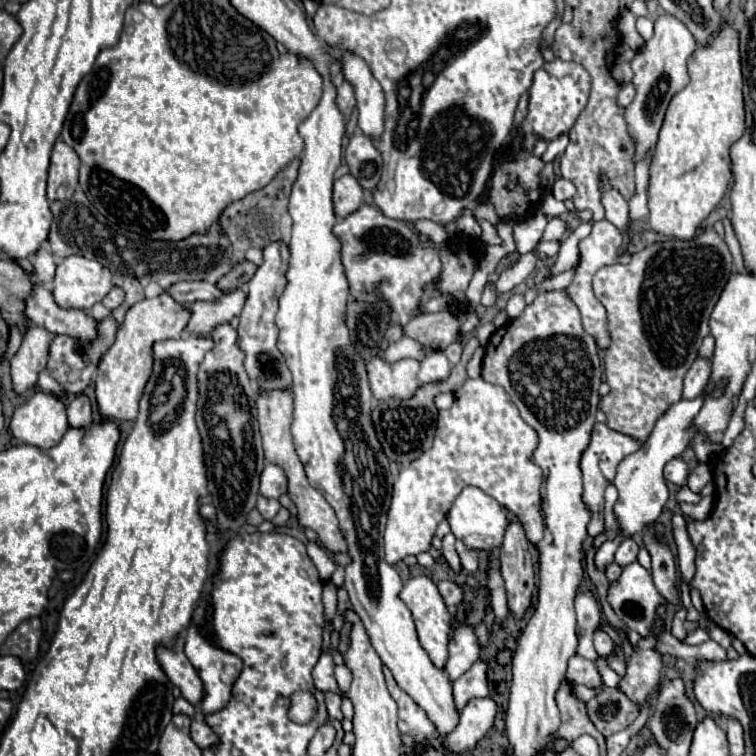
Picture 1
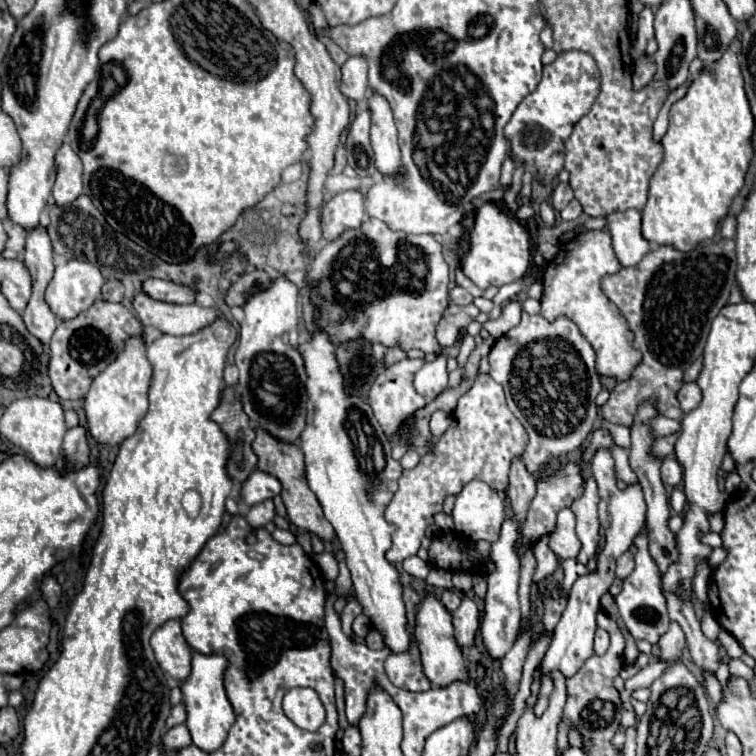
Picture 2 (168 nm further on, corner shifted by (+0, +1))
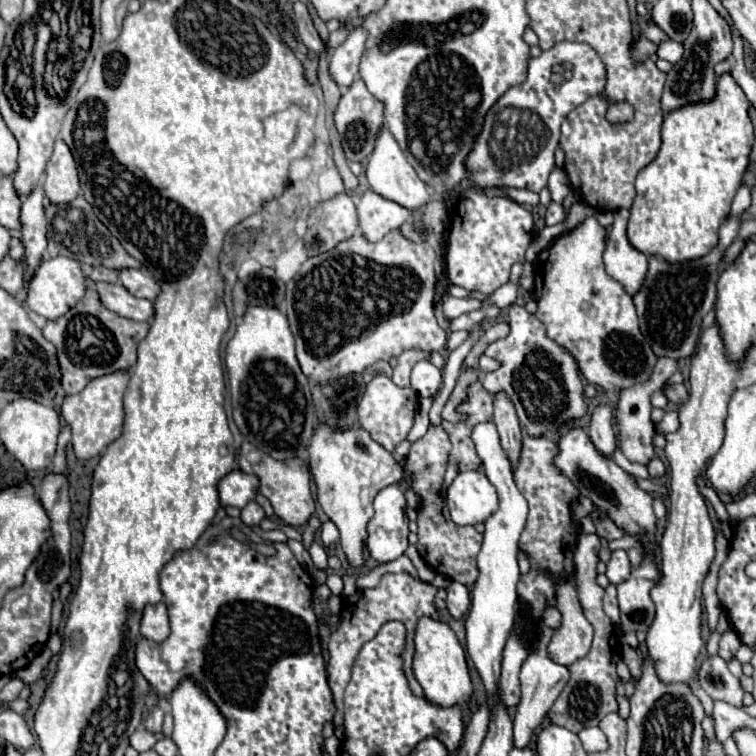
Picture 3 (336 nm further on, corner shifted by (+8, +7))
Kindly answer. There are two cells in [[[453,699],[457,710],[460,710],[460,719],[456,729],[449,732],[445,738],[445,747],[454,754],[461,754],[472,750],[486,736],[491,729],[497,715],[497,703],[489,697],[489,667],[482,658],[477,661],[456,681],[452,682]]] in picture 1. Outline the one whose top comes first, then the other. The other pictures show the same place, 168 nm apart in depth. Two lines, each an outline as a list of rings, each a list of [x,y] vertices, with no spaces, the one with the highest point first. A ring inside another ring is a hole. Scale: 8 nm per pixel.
[[[482,658],[456,681],[452,682],[453,699],[457,710],[462,710],[472,698],[483,698],[490,694],[489,667]]]
[[[492,697],[472,698],[460,710],[456,729],[445,738],[445,747],[454,754],[472,750],[491,729],[497,715],[497,703]]]

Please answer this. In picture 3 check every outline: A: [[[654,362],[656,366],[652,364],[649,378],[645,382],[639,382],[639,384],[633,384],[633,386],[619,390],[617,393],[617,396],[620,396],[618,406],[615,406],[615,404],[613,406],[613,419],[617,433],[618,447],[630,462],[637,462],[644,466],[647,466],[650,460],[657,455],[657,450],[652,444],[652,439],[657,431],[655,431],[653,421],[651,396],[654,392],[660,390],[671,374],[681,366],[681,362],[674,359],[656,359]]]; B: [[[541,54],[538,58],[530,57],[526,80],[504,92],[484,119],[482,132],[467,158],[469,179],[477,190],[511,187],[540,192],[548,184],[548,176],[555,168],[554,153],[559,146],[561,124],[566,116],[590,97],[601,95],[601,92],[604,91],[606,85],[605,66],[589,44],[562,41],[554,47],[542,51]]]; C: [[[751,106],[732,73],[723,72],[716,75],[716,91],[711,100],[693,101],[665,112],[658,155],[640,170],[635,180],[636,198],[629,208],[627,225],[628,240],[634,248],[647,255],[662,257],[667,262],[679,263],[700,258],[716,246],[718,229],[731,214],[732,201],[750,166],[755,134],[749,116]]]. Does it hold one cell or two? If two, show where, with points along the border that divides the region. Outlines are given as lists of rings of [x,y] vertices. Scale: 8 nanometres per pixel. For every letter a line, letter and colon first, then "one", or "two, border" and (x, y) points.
A: one
B: one
C: one

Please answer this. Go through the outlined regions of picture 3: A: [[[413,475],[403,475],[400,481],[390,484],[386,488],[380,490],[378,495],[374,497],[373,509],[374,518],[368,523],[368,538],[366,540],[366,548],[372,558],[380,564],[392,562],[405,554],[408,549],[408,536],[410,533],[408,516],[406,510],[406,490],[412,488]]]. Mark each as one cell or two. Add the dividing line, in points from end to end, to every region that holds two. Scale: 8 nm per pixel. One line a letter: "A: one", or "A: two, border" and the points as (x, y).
A: one

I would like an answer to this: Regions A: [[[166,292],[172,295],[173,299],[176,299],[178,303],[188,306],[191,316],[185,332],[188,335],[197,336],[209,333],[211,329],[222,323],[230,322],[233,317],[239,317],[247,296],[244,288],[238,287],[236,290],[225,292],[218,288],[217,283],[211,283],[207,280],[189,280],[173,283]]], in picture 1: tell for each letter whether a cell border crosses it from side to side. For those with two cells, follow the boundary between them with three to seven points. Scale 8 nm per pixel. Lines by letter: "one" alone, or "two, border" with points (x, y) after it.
A: two, border (225, 293), (211, 300), (198, 300), (187, 305)

